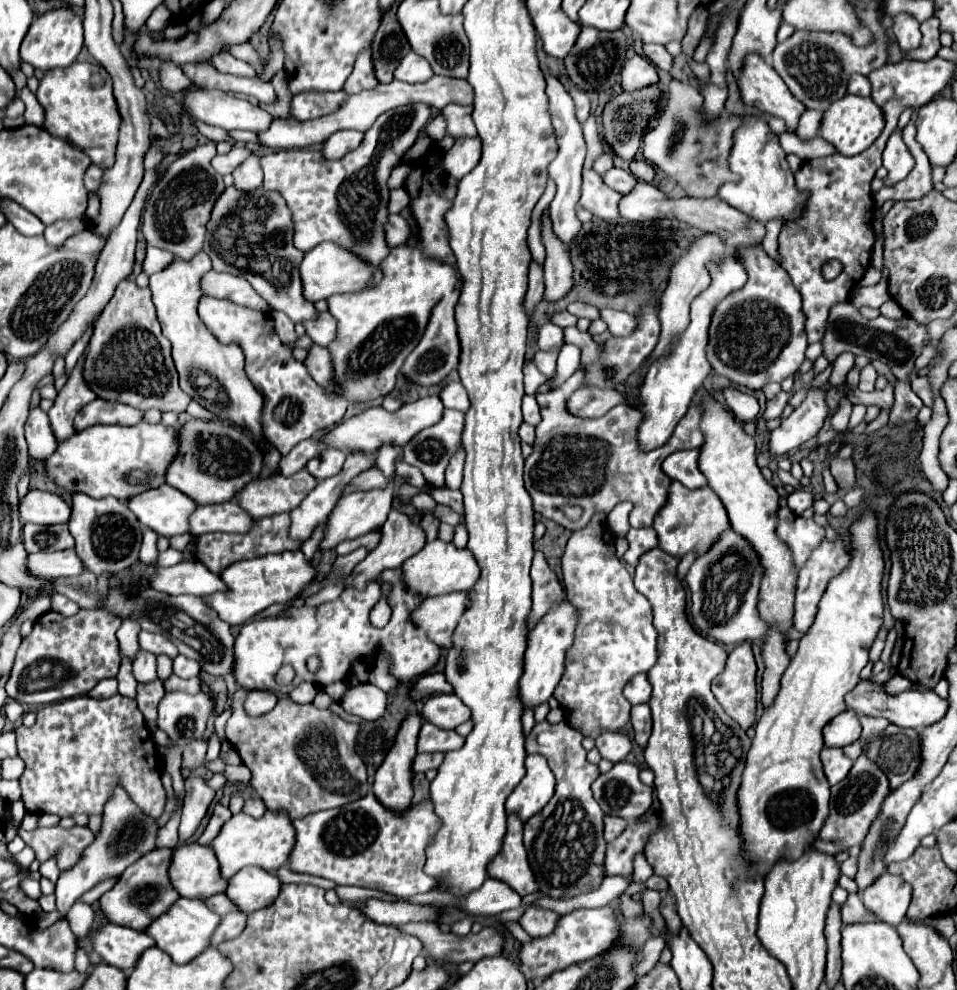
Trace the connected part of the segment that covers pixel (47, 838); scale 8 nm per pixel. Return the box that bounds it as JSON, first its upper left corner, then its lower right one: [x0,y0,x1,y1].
[18,826,94,870]

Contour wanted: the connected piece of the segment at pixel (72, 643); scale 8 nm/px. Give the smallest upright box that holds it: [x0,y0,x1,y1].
[6,610,120,704]

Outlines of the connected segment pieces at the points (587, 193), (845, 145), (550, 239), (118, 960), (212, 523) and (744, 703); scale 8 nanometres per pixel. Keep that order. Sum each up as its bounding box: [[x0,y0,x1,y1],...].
[[580,170,620,218],[820,94,884,156],[542,208,570,302],[90,924,156,974],[190,500,256,536],[712,642,758,730]]

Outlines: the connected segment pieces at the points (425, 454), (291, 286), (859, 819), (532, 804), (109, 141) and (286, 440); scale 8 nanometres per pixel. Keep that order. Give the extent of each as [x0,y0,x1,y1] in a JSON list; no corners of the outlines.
[[404,408,464,488],[204,186,316,324],[820,754,890,850],[506,754,554,822],[36,62,120,168],[198,296,348,456]]

